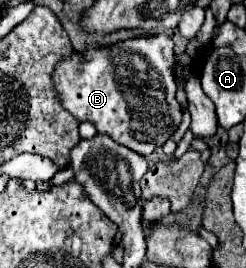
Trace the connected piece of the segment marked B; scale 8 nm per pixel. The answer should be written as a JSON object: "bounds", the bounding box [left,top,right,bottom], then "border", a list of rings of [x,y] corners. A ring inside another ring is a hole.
{"bounds":[54,34,182,156],"border":[[[158,34],[148,38],[132,38],[126,42],[118,42],[110,48],[102,50],[86,50],[74,58],[66,58],[54,70],[54,90],[62,100],[62,106],[80,122],[92,122],[100,132],[110,134],[118,144],[142,154],[150,156],[156,148],[160,148],[166,140],[172,138],[176,128],[182,122],[182,110],[176,102],[176,82],[174,82],[174,44],[170,36]]]}

